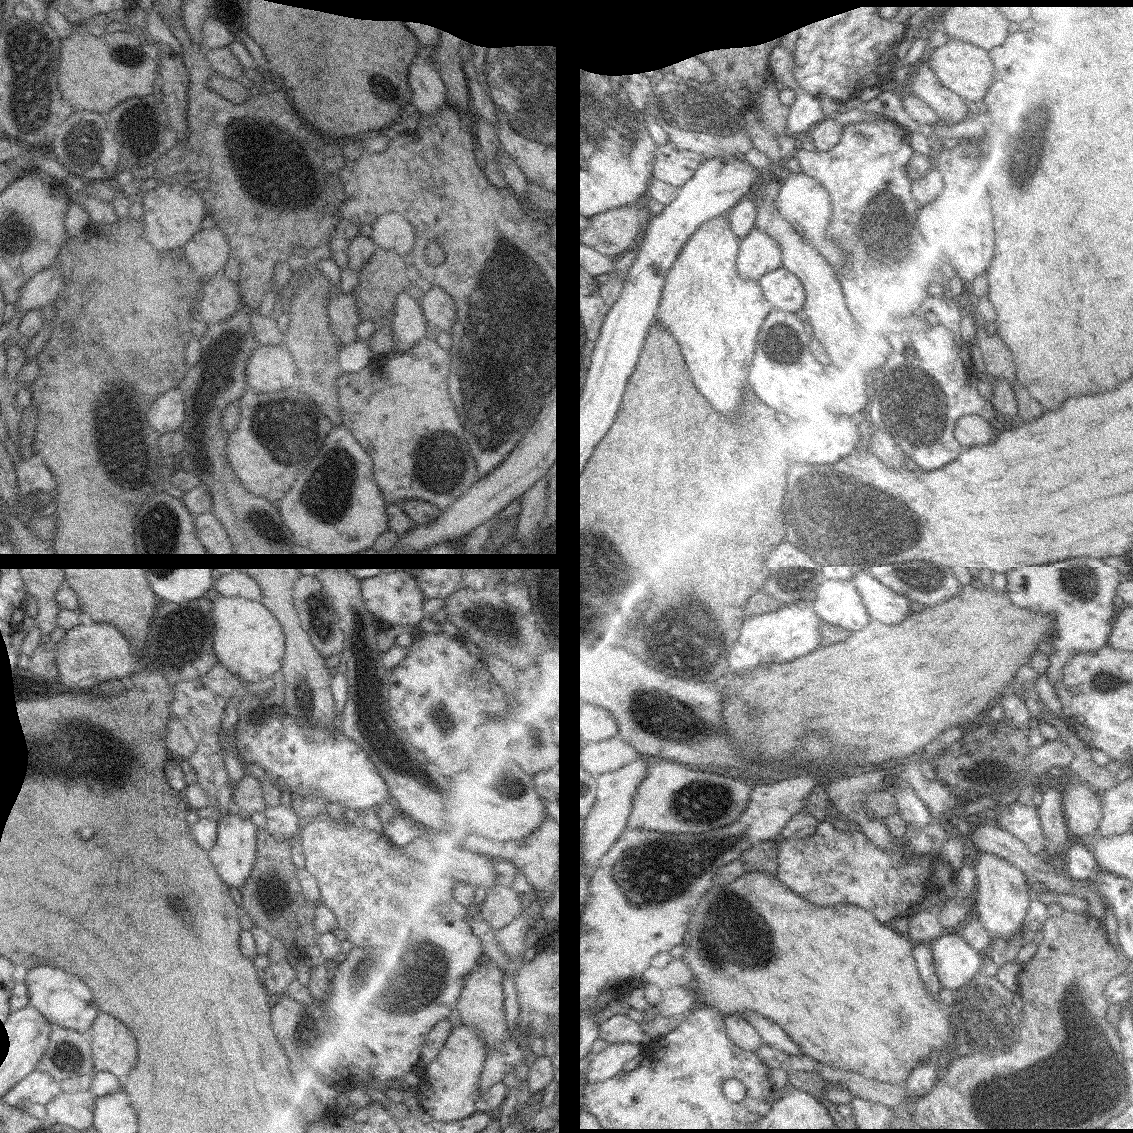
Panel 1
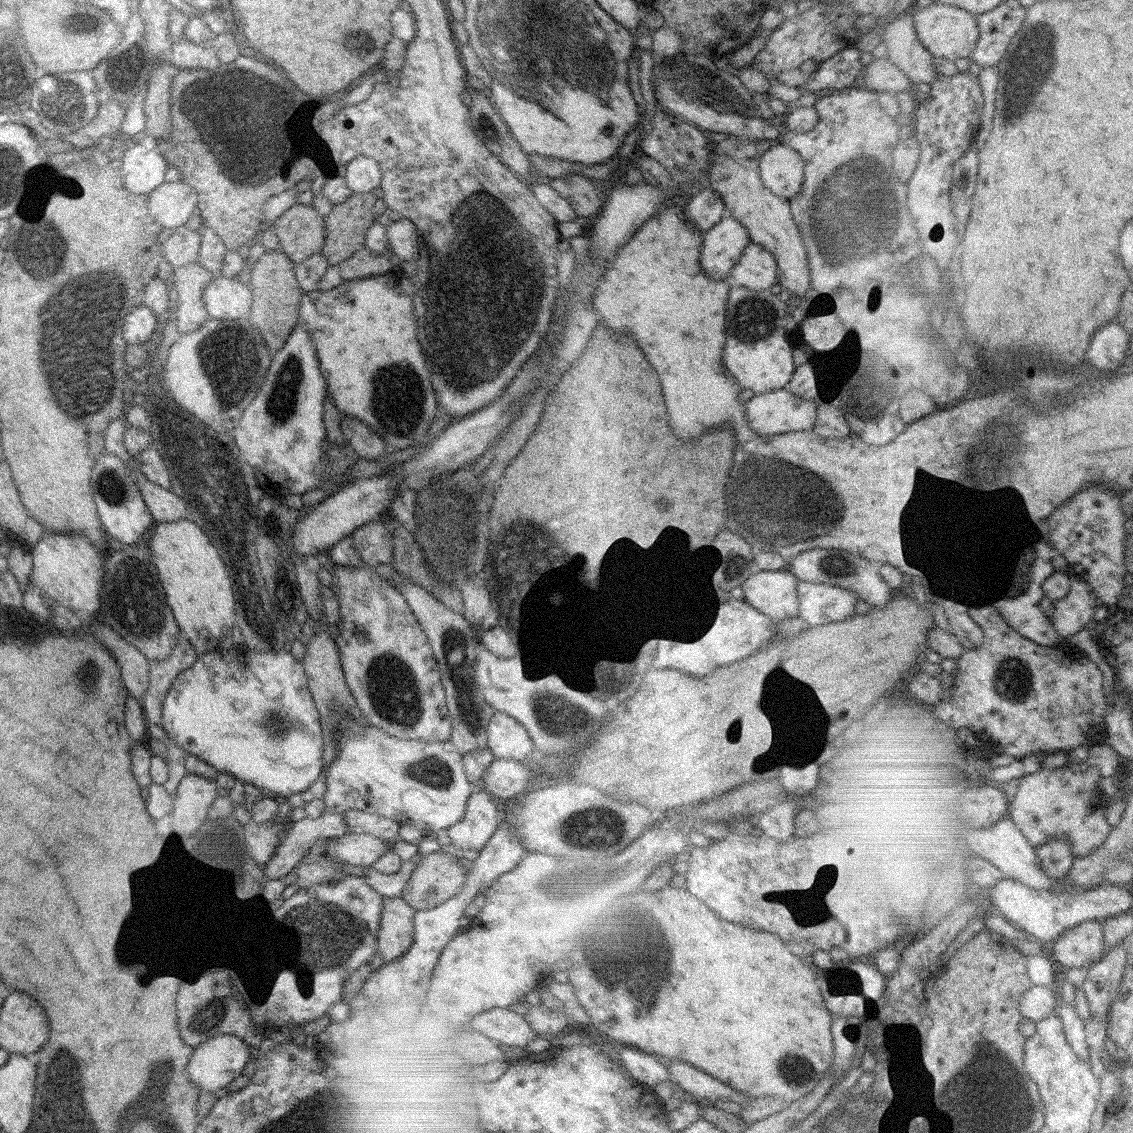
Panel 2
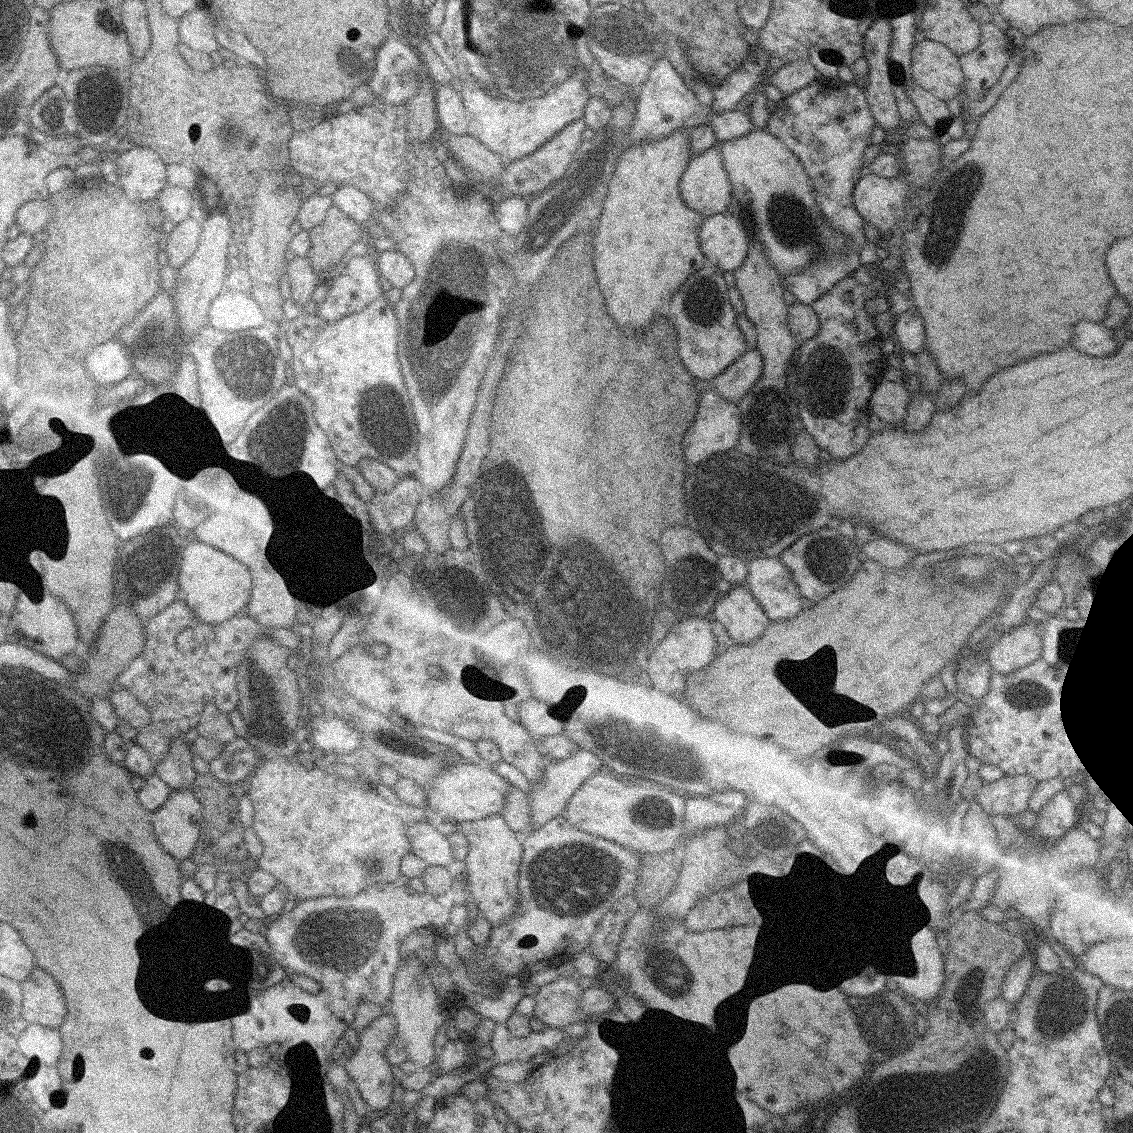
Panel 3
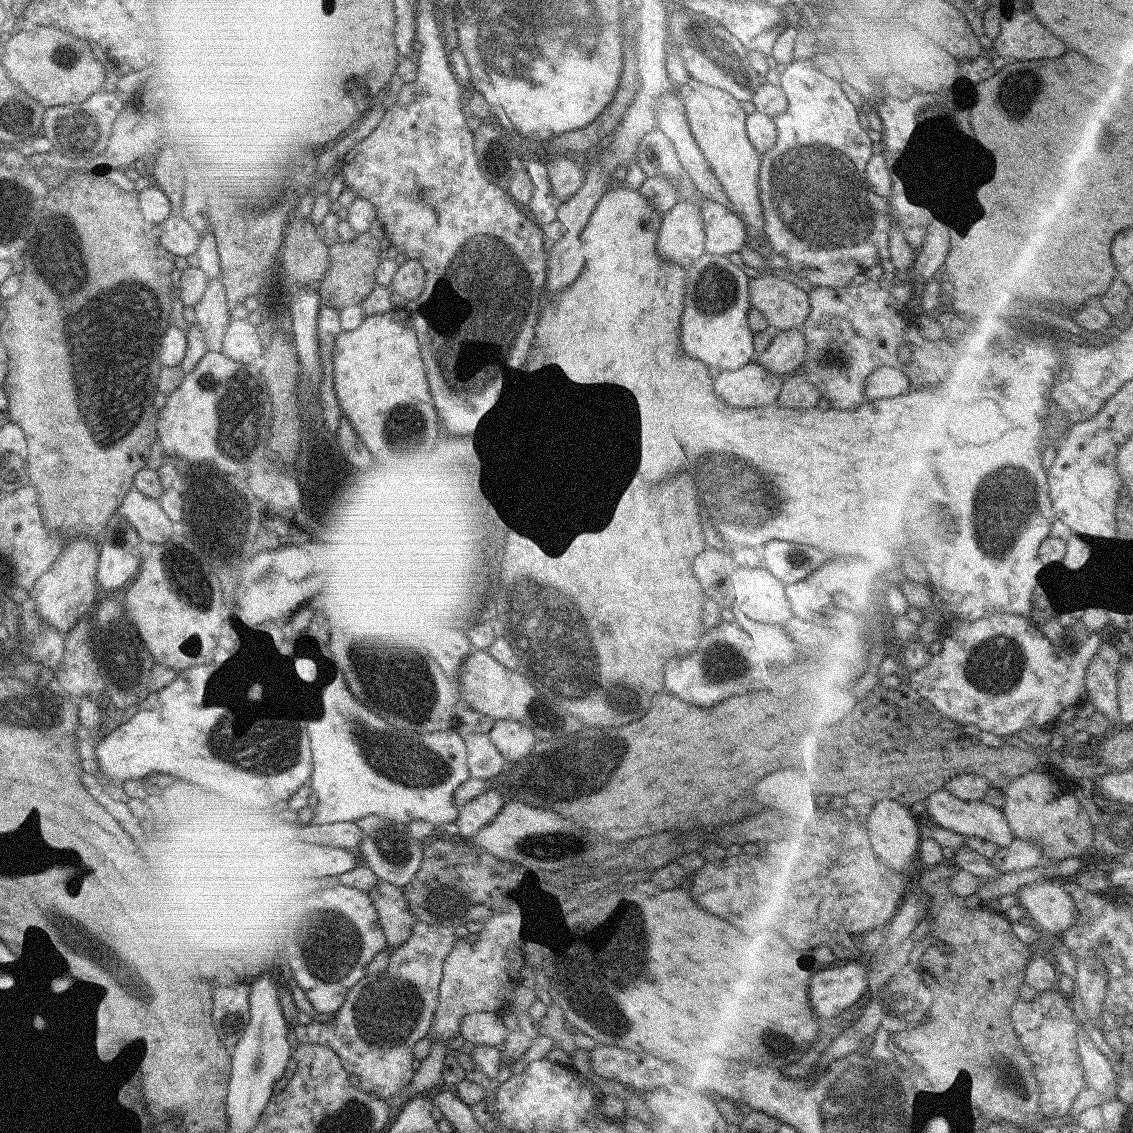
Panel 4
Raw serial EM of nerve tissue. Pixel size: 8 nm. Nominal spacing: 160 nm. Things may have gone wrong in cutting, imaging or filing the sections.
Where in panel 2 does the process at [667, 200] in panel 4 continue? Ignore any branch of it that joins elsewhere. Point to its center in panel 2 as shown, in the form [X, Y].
[706, 208]

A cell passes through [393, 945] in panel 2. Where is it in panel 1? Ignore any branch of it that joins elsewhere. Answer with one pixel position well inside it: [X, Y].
[482, 1006]

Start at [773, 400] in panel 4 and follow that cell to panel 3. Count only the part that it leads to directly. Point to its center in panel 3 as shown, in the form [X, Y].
[718, 427]

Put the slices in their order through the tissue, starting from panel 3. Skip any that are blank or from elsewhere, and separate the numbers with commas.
3, 1, 2, 4

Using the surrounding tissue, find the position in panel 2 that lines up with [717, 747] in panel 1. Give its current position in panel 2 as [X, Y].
[631, 764]

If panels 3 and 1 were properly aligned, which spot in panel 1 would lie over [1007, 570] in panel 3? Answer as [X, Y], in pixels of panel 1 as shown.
[1103, 575]

